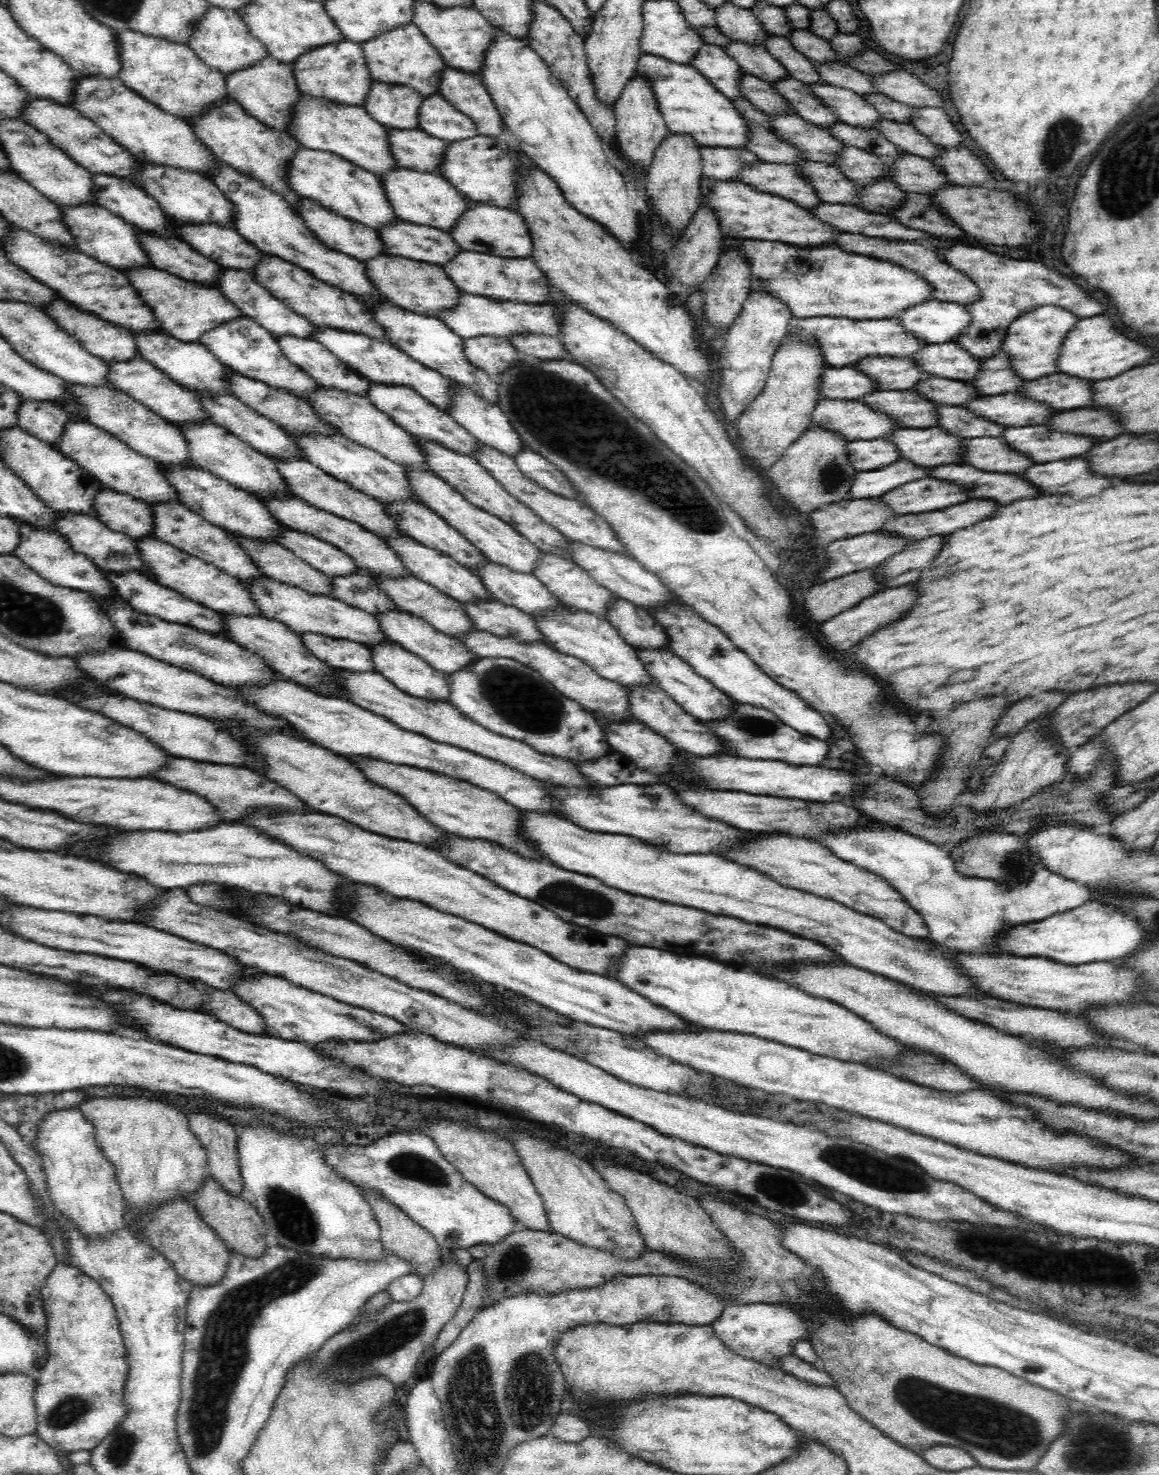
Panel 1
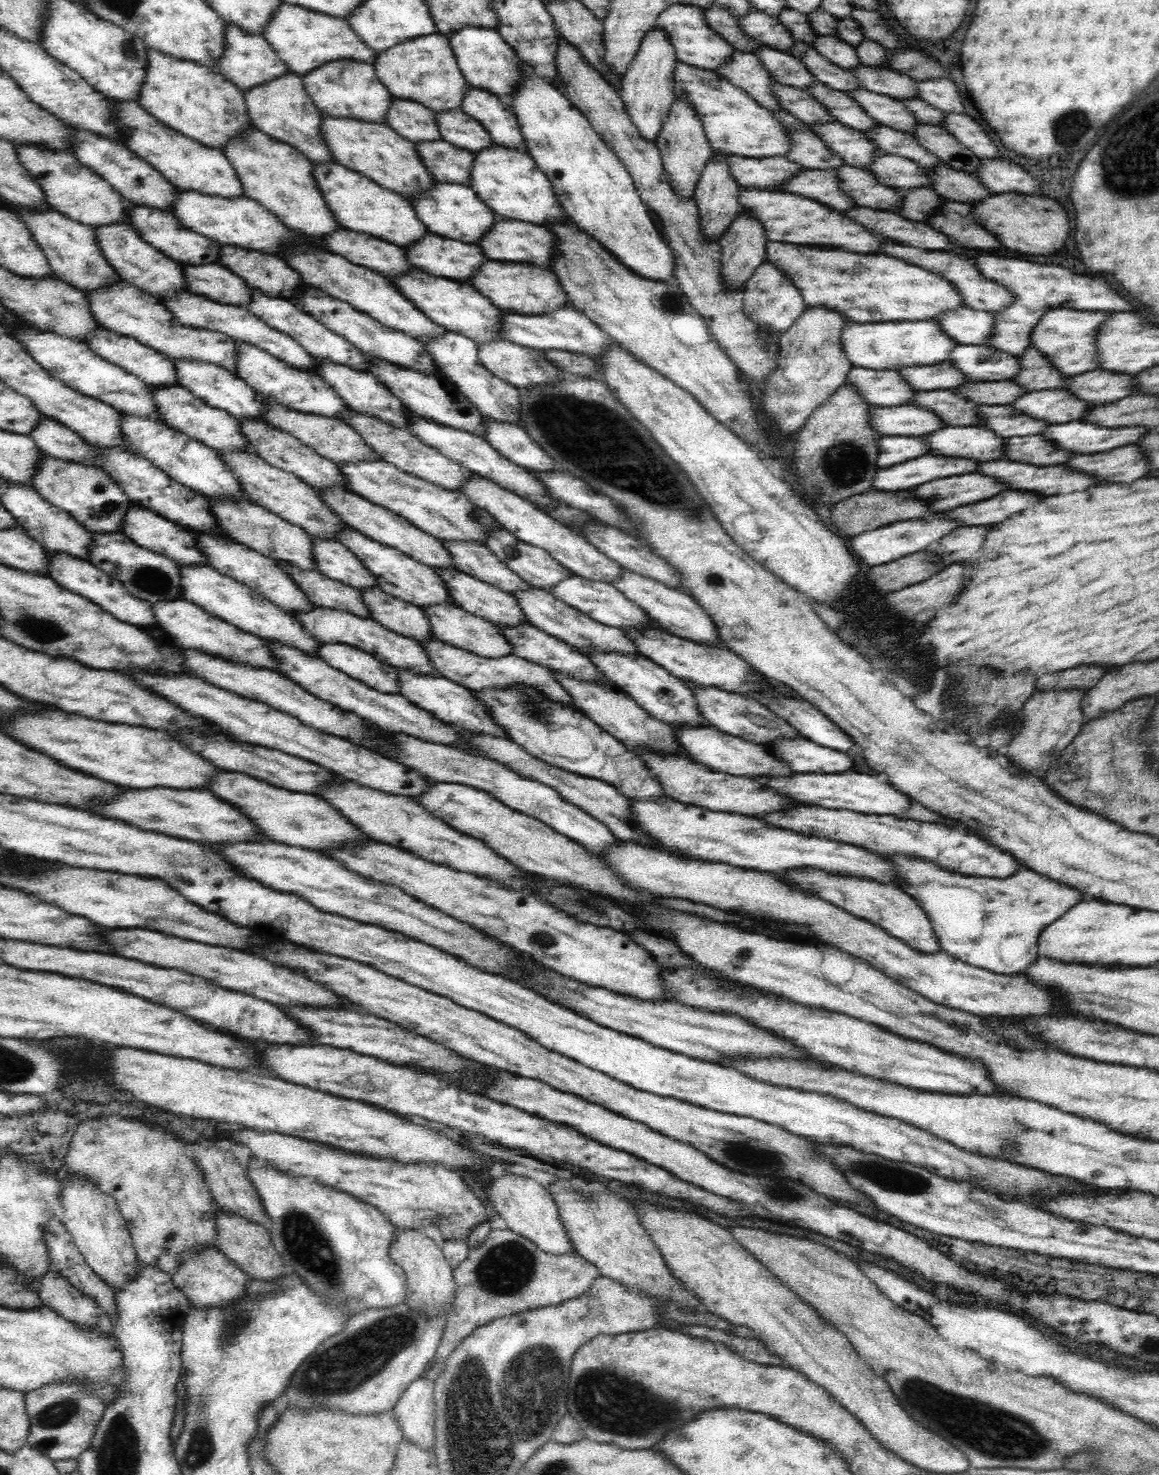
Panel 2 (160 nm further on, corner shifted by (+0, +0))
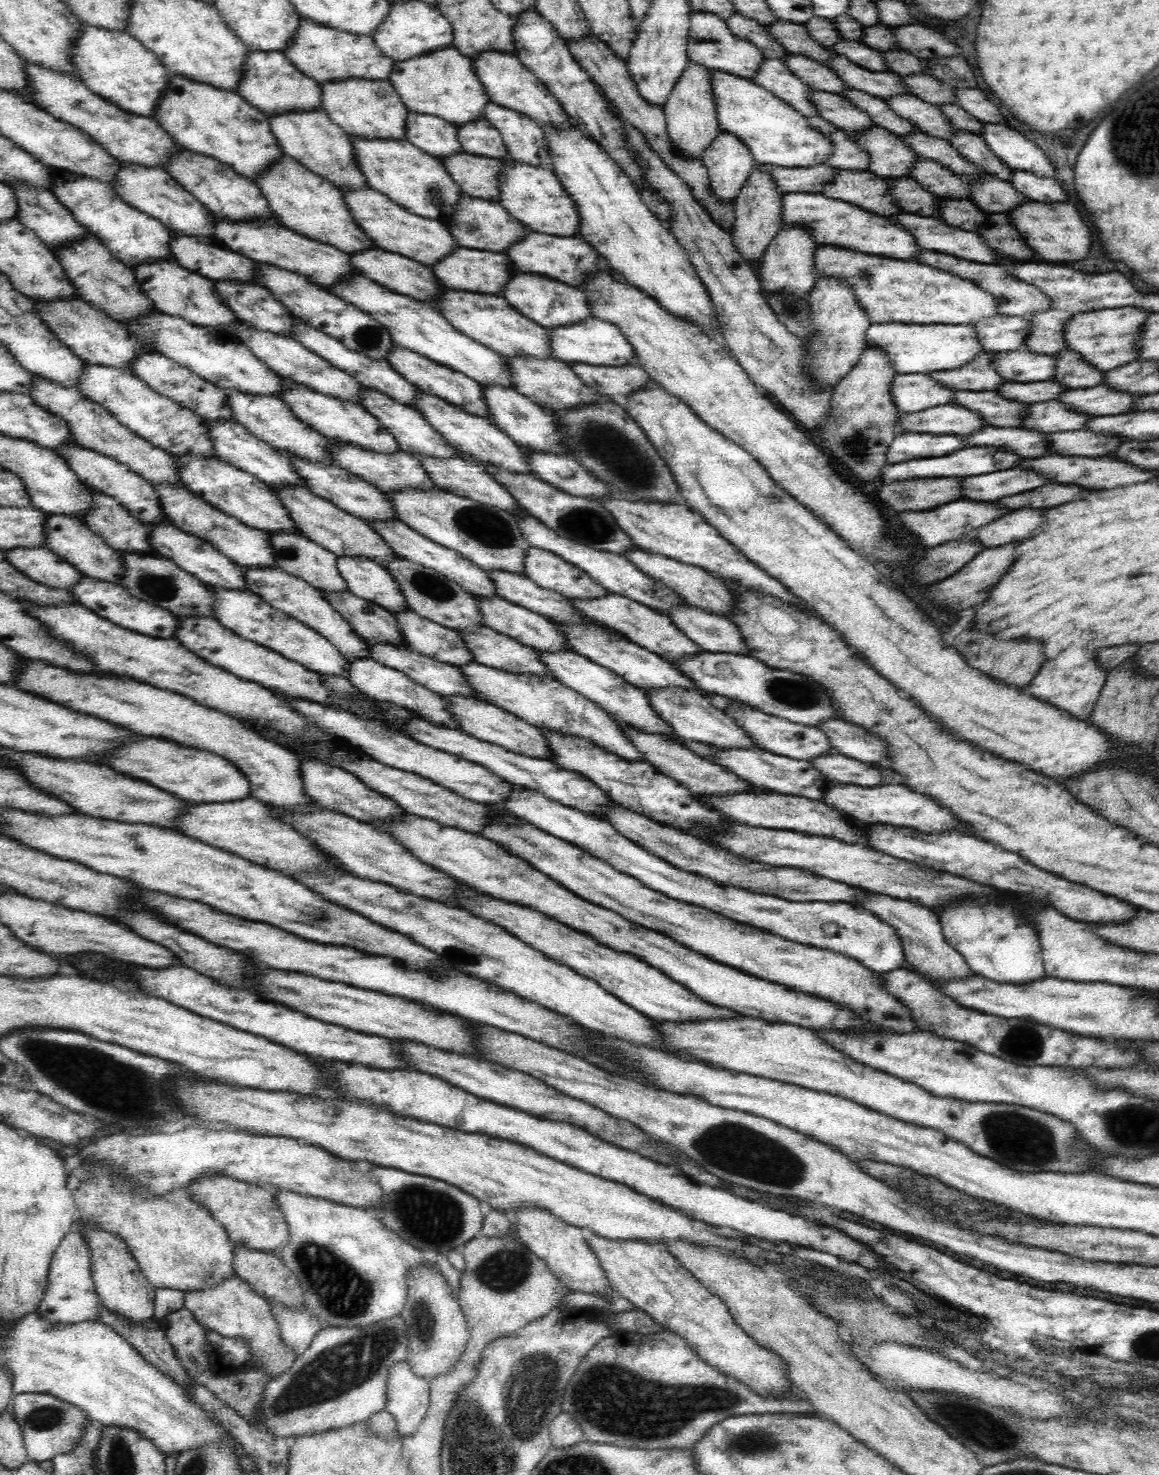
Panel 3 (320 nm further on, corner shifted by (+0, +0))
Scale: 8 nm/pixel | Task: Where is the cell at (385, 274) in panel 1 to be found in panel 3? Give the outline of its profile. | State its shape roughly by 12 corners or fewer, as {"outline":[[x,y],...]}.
{"outline":[[440,290],[434,307],[504,357],[554,359],[547,328],[499,294]]}

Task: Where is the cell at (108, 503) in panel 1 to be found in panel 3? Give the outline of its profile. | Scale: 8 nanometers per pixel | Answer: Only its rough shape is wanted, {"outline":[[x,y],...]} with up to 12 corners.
{"outline":[[152,525],[155,554],[214,589],[250,592],[244,568],[174,525]]}

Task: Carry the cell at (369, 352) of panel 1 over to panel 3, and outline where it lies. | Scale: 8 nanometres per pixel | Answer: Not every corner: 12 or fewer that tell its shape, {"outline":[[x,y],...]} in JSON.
{"outline":[[415,393],[448,444],[511,473],[534,475],[525,450],[485,417]]}

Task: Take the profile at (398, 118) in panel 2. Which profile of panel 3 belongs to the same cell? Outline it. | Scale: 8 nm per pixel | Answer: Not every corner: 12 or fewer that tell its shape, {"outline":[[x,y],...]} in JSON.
{"outline":[[408,112],[406,139],[436,159],[463,153],[457,128]]}

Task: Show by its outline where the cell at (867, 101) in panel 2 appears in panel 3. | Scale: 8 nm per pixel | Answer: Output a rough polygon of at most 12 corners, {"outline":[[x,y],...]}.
{"outline":[[910,93],[887,97],[919,132],[948,140],[958,131],[937,105]]}

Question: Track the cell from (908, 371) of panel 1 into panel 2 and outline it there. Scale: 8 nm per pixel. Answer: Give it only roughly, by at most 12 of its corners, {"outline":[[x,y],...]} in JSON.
{"outline":[[952,363],[898,370],[917,392],[957,389],[972,381]]}

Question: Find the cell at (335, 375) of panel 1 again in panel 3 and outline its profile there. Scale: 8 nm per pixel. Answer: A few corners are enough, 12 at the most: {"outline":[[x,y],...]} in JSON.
{"outline":[[364,388],[359,402],[401,450],[462,459],[423,414]]}

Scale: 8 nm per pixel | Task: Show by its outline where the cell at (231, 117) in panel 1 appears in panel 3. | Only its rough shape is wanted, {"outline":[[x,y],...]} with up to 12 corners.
{"outline":[[286,155],[254,183],[286,229],[348,256],[375,245],[340,188]]}

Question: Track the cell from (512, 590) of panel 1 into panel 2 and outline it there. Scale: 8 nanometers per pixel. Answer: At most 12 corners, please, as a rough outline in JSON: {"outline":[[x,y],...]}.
{"outline":[[528,585],[512,594],[530,625],[579,652],[642,657],[623,629],[599,624]]}

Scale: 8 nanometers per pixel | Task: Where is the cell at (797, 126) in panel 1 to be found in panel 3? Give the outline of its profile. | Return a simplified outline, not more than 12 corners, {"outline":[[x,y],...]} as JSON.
{"outline":[[882,127],[855,133],[870,172],[908,178],[922,162],[903,137]]}

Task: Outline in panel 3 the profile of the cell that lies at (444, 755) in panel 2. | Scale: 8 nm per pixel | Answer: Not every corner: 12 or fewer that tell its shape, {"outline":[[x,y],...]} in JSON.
{"outline":[[515,786],[514,816],[674,900],[883,974],[905,962],[856,904],[718,886],[606,820]]}

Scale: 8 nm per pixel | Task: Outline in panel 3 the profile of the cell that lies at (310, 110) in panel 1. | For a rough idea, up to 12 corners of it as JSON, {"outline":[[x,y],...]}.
{"outline":[[351,137],[370,189],[447,224],[465,194],[407,139]]}

